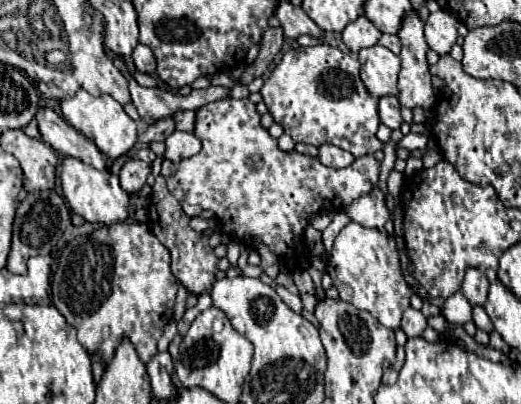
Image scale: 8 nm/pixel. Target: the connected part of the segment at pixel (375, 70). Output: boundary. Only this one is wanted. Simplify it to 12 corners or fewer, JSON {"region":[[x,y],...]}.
{"region":[[359,50],[361,80],[375,96],[397,94],[399,56]]}

